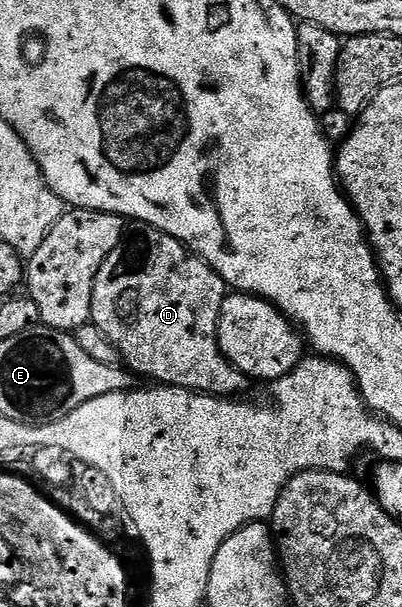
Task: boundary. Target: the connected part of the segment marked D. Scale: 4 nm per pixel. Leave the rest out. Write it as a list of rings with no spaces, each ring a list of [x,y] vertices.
[[[150,225],[130,246],[125,246],[126,254],[122,258],[118,258],[117,252],[110,253],[108,259],[100,267],[98,278],[94,284],[94,315],[92,318],[93,324],[97,325],[102,333],[114,347],[118,350],[123,358],[127,357],[129,368],[131,370],[143,373],[146,377],[151,377],[151,382],[161,383],[162,385],[173,385],[179,389],[192,389],[200,393],[212,393],[215,395],[238,395],[242,388],[248,382],[247,374],[240,372],[226,358],[222,351],[222,346],[218,344],[218,324],[222,318],[222,308],[228,296],[228,282],[221,272],[213,264],[210,265],[206,261],[201,261],[194,253],[189,253],[186,250],[186,245],[178,237],[173,237],[170,233],[165,233],[162,229],[157,229],[156,226]]]

